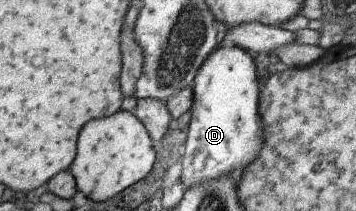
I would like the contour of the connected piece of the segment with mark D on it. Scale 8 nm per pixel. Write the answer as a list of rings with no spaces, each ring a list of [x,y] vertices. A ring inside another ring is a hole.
[[[222,43],[202,60],[193,77],[194,86],[191,87],[193,93],[189,109],[191,116],[179,175],[183,188],[222,176],[232,176],[234,181],[238,181],[246,165],[258,155],[261,139],[265,138],[265,134],[263,133],[263,120],[259,115],[258,82],[256,82],[254,71],[252,55],[234,45]]]

